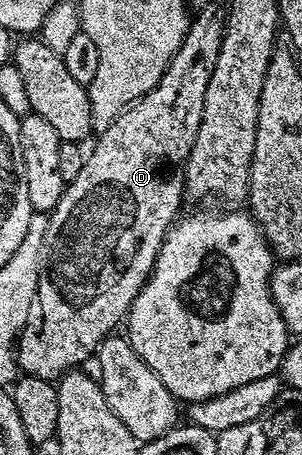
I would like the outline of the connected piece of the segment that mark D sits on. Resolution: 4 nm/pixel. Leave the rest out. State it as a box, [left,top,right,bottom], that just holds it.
[16,17,224,382]

